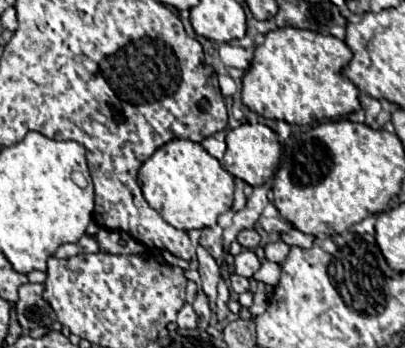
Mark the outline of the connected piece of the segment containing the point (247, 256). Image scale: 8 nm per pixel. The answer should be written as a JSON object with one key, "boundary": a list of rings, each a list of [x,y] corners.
{"boundary":[[[243,249],[235,259],[233,259],[233,267],[235,267],[235,273],[237,275],[243,275],[243,277],[251,277],[259,267],[259,259],[257,255],[251,251],[251,249]]]}

